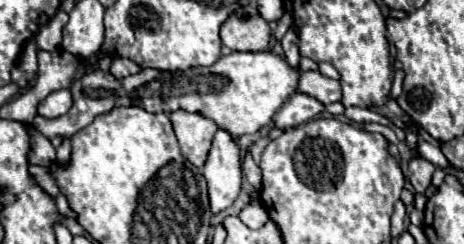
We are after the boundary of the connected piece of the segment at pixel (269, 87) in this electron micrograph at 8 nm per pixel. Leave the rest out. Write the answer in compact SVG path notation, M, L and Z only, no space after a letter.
M262 50L262 52L232 52L228 56L222 56L214 66L210 68L190 68L188 72L156 72L156 70L142 70L136 76L128 76L124 80L116 80L112 74L104 74L102 70L94 68L88 70L80 80L72 82L72 96L74 96L74 108L72 112L78 114L78 124L82 122L82 128L88 126L98 114L110 112L114 106L142 106L150 112L174 112L174 110L188 110L188 112L202 112L208 118L212 118L218 128L230 130L236 138L242 134L256 134L262 126L270 124L272 116L278 112L278 108L298 90L298 78L300 70L292 68L282 56Z

